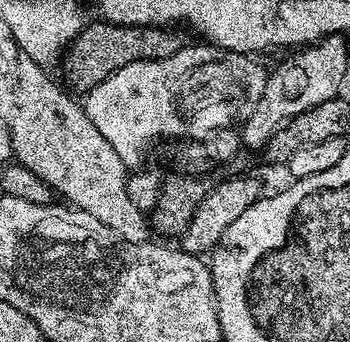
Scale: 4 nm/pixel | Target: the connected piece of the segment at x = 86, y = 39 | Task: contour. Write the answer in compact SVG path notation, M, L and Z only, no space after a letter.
M98 21L88 22L79 36L68 45L61 60L63 75L67 78L66 86L72 92L86 93L92 91L105 77L125 69L133 61L157 61L173 57L181 48L188 46L189 39L182 35L178 26L169 27L122 27L116 23Z

